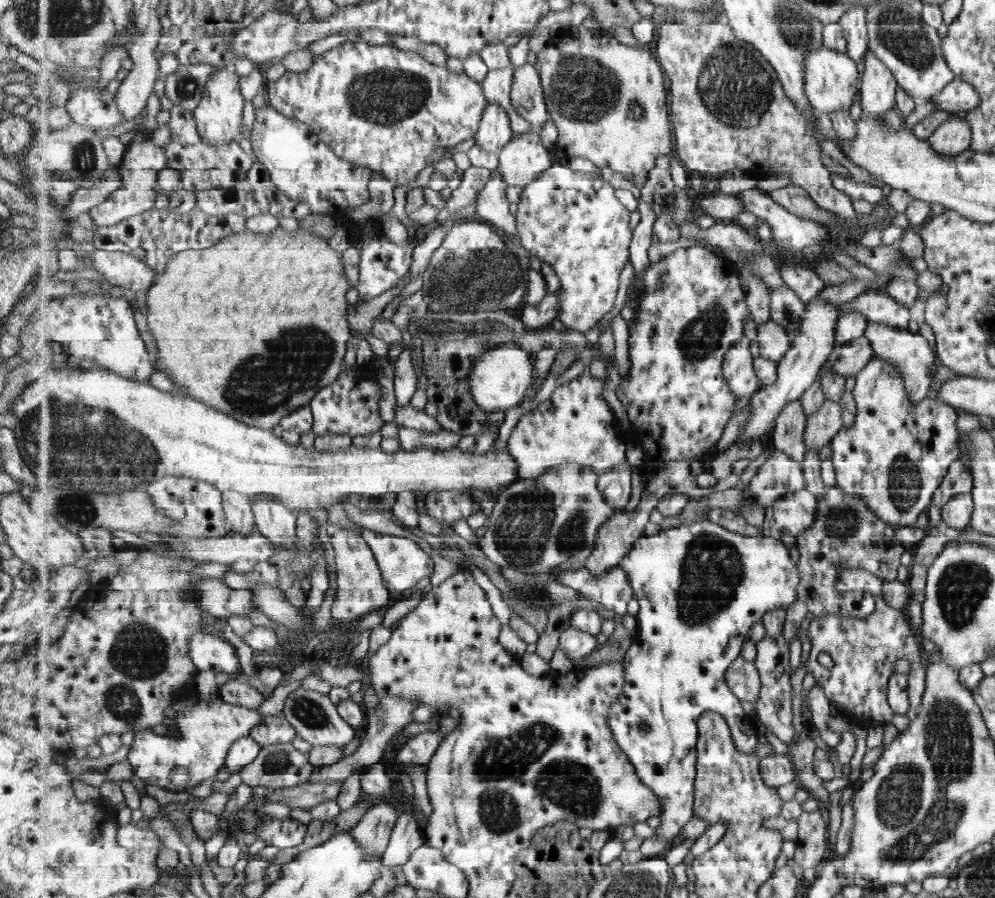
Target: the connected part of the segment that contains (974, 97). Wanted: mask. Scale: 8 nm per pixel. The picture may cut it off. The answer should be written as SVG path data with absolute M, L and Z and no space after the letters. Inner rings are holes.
M954 78L942 88L941 92L931 96L931 100L927 100L927 102L933 103L937 110L949 114L963 114L972 112L973 108L977 108L979 100L979 95L973 86L961 79Z

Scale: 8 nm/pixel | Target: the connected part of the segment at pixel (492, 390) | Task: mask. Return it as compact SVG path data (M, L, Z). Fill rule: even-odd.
M503 347L485 352L471 370L471 394L483 406L485 412L509 410L525 400L527 391L535 380L533 358L529 352L518 347Z

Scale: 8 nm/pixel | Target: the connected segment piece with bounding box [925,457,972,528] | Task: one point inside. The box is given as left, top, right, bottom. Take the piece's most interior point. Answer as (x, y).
(958, 480)

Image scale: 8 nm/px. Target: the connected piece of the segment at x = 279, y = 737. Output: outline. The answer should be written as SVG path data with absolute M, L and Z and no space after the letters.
M280 714L263 717L260 724L253 728L250 736L257 740L261 748L267 748L275 744L293 743L298 733L288 719Z

